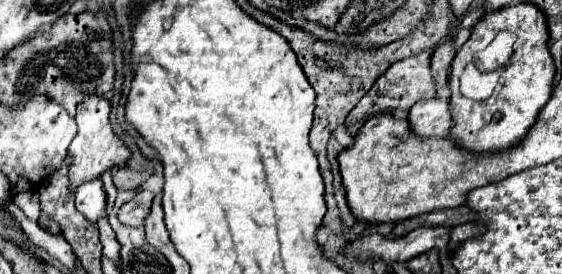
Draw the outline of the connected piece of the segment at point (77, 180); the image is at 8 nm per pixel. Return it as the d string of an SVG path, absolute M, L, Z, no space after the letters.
M90 94L82 104L78 104L76 112L76 124L78 124L78 134L70 144L70 156L72 162L68 166L68 180L70 180L70 190L74 192L82 182L98 180L106 170L112 170L114 166L124 166L130 160L130 150L122 144L122 140L116 138L116 134L110 128L108 122L110 116L110 102L104 96Z

